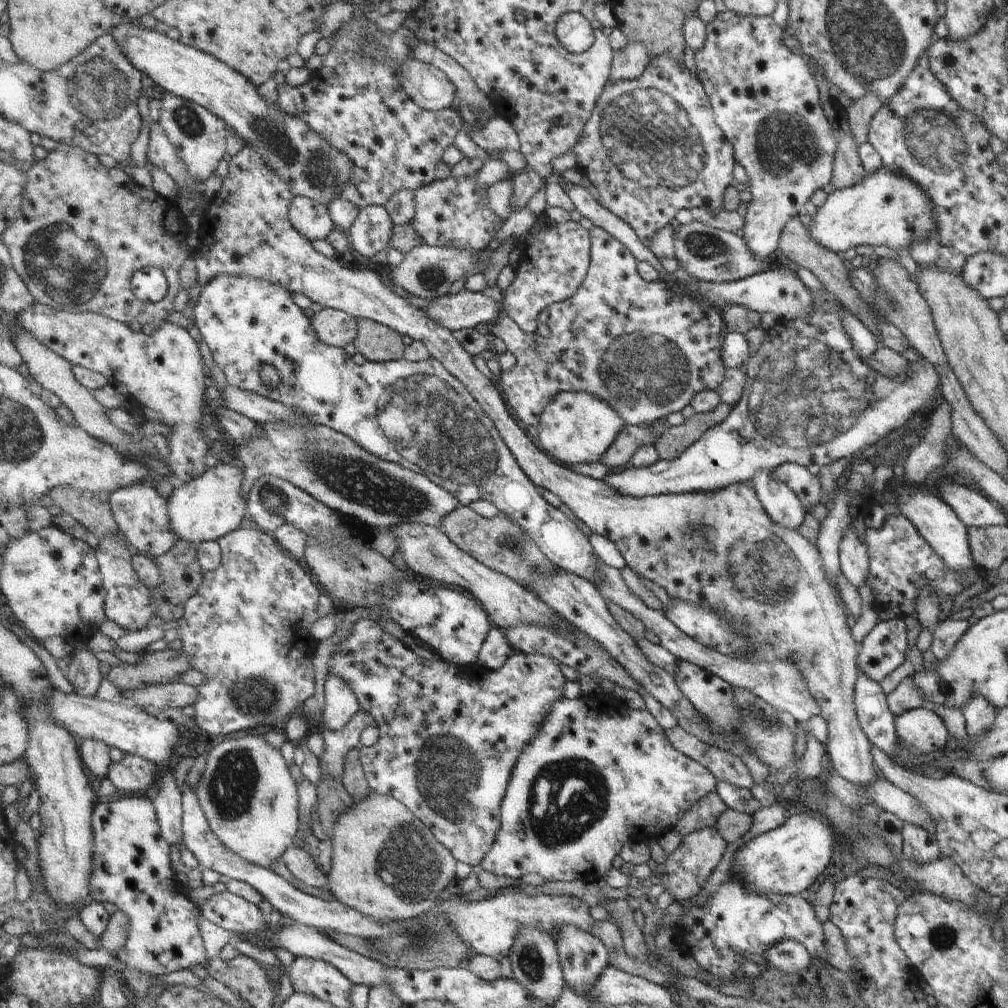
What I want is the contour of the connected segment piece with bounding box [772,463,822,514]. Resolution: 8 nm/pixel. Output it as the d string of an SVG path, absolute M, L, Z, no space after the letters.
M784 463L772 471L772 478L787 486L787 489L796 495L805 514L809 514L813 506L822 502L822 491L817 475L812 476L805 467Z

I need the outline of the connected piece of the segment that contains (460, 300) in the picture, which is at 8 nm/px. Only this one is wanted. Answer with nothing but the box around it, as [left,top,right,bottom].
[423,288,503,332]

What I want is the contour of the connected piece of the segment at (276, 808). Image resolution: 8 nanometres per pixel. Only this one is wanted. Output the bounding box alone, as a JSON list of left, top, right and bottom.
[194,734,299,869]

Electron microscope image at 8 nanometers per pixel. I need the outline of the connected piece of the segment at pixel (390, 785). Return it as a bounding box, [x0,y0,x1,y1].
[331,620,568,867]

